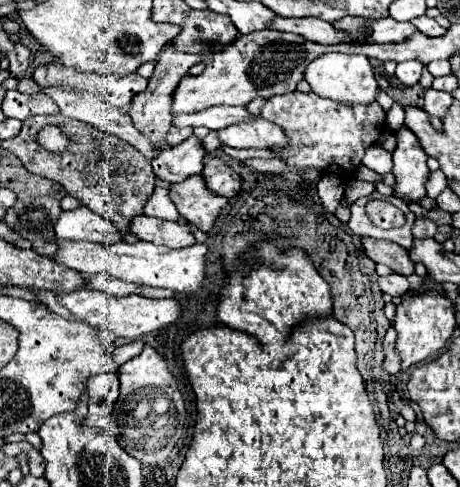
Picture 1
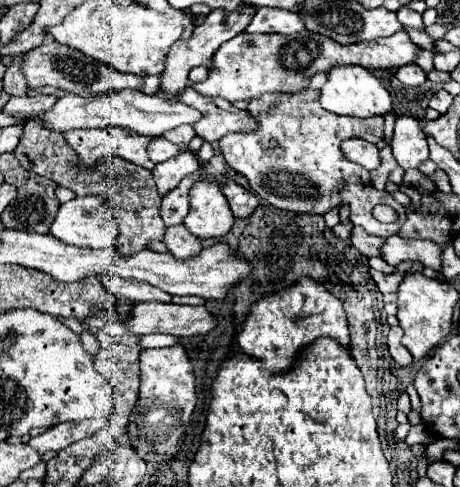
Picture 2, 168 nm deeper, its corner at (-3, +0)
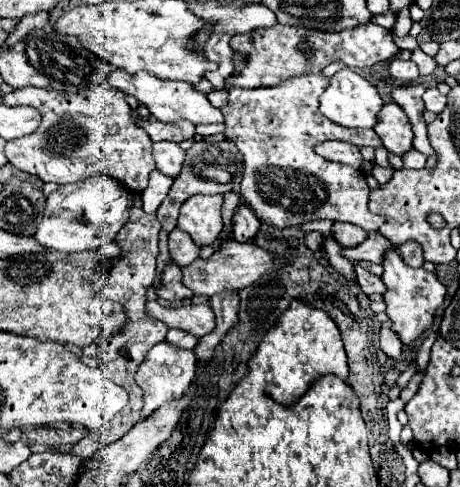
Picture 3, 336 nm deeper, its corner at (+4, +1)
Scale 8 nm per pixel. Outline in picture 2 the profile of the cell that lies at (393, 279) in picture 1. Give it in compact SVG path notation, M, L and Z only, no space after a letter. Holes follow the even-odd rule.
M371 270L371 276L377 284L377 288L385 294L385 292L397 292L397 286L403 282L403 274L401 272L395 272L395 274L381 274L377 270Z

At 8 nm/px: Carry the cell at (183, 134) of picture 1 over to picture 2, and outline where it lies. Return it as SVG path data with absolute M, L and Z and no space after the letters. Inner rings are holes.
M183 124L183 126L173 128L173 130L169 130L169 132L163 134L163 138L167 138L169 142L173 142L173 144L177 144L181 148L187 148L187 144L191 142L193 136L195 136L195 130L189 124Z

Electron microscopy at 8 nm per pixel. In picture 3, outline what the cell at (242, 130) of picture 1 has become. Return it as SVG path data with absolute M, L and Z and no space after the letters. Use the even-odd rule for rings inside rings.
M113 69L107 77L108 83L120 91L124 91L126 95L136 97L142 105L148 107L150 115L156 117L158 121L166 121L166 123L176 123L182 119L192 121L194 125L200 123L222 123L224 117L220 113L220 109L212 107L210 101L206 99L204 93L196 91L190 83L184 81L164 81L148 71L138 71L138 73L128 73L121 69Z

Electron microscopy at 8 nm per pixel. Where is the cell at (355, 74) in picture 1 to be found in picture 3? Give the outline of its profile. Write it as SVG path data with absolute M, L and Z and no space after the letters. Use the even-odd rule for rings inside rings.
M342 69L338 71L332 79L324 95L320 97L320 111L326 115L330 121L342 125L342 127L352 127L352 129L374 129L378 123L378 113L382 109L384 101L380 99L378 91L374 85L370 85L364 77L354 73L352 69Z

